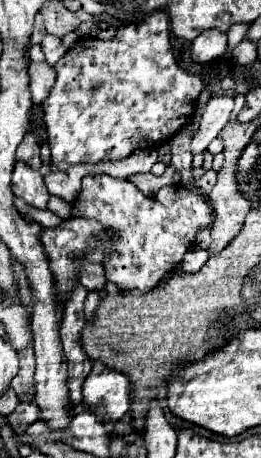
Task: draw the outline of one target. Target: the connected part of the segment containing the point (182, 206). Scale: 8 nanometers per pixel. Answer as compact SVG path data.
M88 174L82 178L82 190L72 206L72 216L94 218L118 230L118 250L106 264L106 278L120 290L148 292L156 288L166 272L174 270L184 254L196 244L196 234L214 224L214 210L206 200L184 186L164 186L156 198L144 196L132 182L106 174Z

